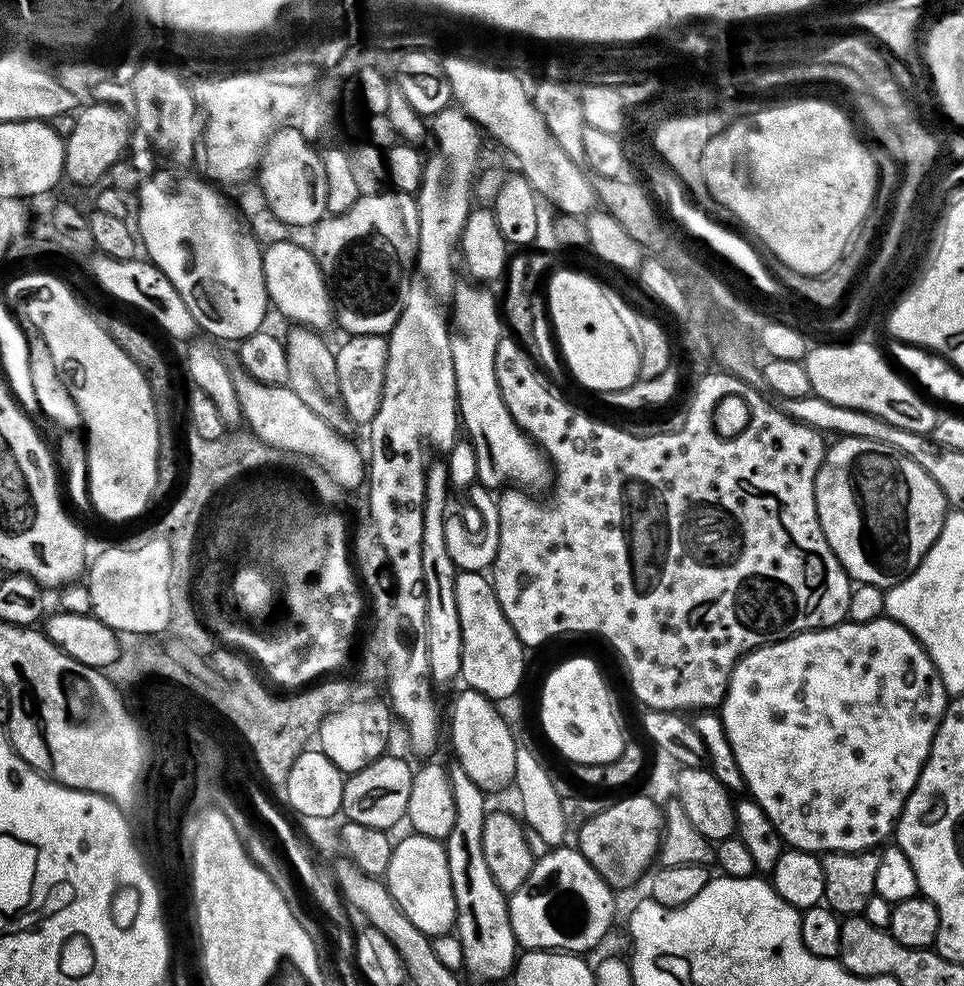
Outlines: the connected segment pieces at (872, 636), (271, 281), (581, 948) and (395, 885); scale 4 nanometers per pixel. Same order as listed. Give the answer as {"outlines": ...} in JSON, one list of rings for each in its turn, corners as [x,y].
{"outlines":[[[[881,618],[865,624],[845,622],[835,624],[832,628],[799,632],[796,636],[787,636],[785,640],[776,640],[773,644],[764,644],[752,652],[744,653],[732,667],[728,687],[724,690],[724,703],[720,705],[718,715],[728,736],[738,770],[741,771],[747,795],[764,811],[787,847],[801,848],[817,854],[863,852],[884,842],[879,840],[884,840],[887,836],[889,839],[893,835],[900,807],[904,805],[904,798],[914,786],[924,759],[928,756],[937,717],[942,711],[940,696],[942,697],[941,685],[934,679],[934,669],[924,655],[924,649],[896,620]]],[[[276,240],[263,249],[264,281],[268,287],[269,301],[285,312],[297,325],[313,330],[333,327],[334,309],[326,295],[322,277],[312,259],[312,253],[300,244],[288,240]]],[[[556,846],[543,857],[537,859],[530,870],[530,878],[518,886],[508,896],[508,913],[510,926],[514,930],[517,945],[524,950],[559,950],[573,954],[588,954],[604,940],[608,927],[612,924],[612,915],[616,912],[617,893],[586,862],[586,858],[575,847]]],[[[408,834],[405,840],[396,840],[386,873],[388,892],[398,902],[400,909],[422,934],[430,938],[447,936],[456,927],[456,903],[454,886],[450,886],[450,866],[446,862],[446,850],[441,841]]]]}

